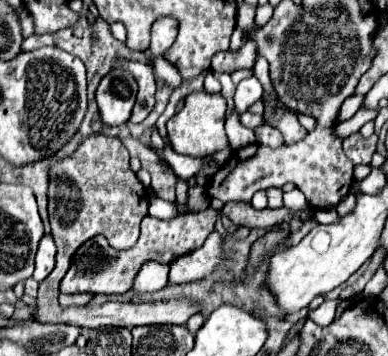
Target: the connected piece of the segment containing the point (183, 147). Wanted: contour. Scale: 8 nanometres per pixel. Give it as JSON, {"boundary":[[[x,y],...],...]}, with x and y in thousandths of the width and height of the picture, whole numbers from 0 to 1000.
{"boundary":[[[531,256],[479,267],[474,301],[433,340],[433,385],[443,419],[485,441],[536,441],[588,413],[588,385],[577,368],[577,323],[582,323],[582,278],[572,267],[546,267]]]}

